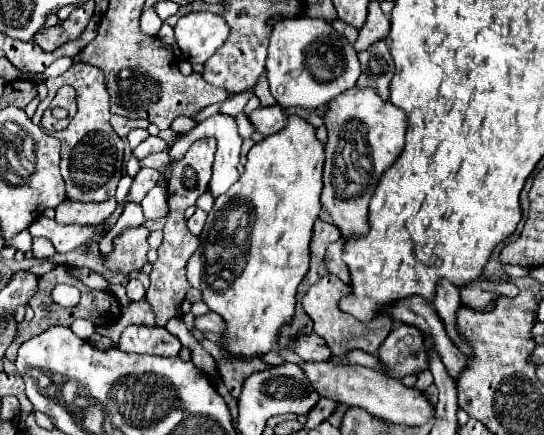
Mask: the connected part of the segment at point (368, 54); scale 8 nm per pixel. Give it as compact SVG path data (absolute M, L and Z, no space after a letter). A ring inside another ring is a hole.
M385 39L375 41L371 47L359 51L359 63L361 63L361 77L357 81L357 87L371 87L383 99L389 99L389 83L395 67L389 55L387 41Z

